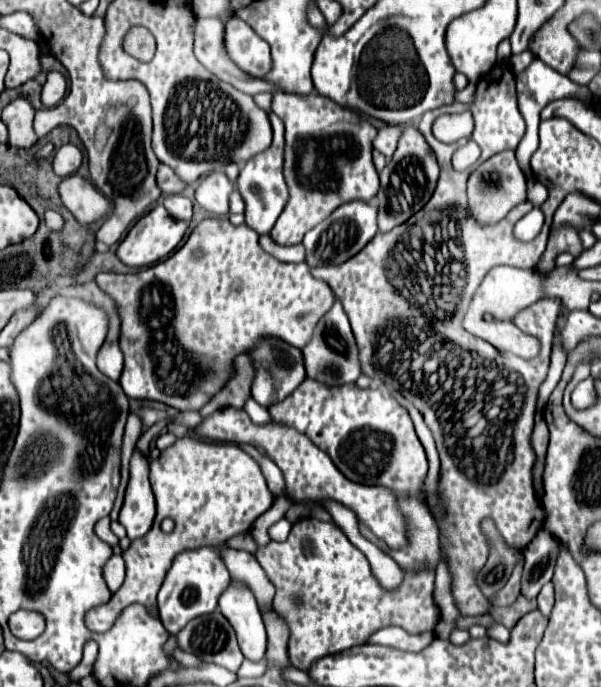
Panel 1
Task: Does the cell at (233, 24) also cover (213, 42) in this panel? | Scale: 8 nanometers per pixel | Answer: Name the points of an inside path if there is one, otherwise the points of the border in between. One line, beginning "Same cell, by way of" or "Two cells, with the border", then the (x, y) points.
Two cells, with the border (226, 22), (224, 46), (227, 48), (229, 57), (233, 59), (236, 66), (239, 66), (251, 77), (265, 78)

